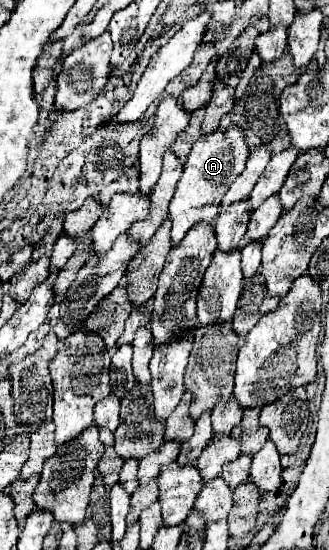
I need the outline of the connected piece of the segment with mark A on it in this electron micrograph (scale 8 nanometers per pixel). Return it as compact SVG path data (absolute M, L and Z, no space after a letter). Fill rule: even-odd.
M230 128L226 132L220 132L220 130L212 132L208 136L202 136L192 146L190 156L184 164L184 172L178 180L176 194L168 206L168 218L172 222L170 238L174 246L182 242L182 238L194 224L202 224L202 222L210 224L216 218L218 204L228 192L230 184L242 174L246 158L248 158L248 148L244 140L244 132L240 128Z

